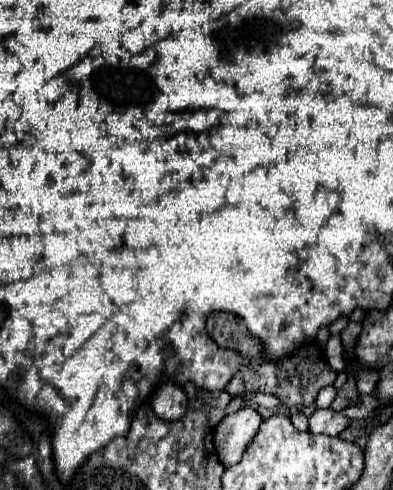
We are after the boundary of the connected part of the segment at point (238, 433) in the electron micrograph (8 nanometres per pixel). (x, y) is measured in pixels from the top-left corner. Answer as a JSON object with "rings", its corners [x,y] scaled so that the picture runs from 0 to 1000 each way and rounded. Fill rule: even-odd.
{"rings":[[[618,829],[613,837],[567,853],[547,873],[547,918],[573,955],[608,943],[628,906],[649,894],[664,869],[664,849],[639,833]]]}

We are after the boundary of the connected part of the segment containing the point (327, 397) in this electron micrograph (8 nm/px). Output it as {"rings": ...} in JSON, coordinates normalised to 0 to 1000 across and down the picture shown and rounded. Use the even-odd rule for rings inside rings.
{"rings":[[[847,788],[822,792],[822,800],[812,800],[812,808],[807,808],[802,829],[807,829],[807,833],[837,833],[842,820],[847,820],[847,812],[852,812],[852,792],[847,792]]]}

